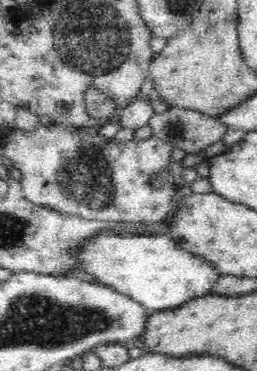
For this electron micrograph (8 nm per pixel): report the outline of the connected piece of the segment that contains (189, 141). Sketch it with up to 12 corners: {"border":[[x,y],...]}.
{"border":[[177,105],[153,116],[161,140],[191,154],[221,142],[229,125]]}

